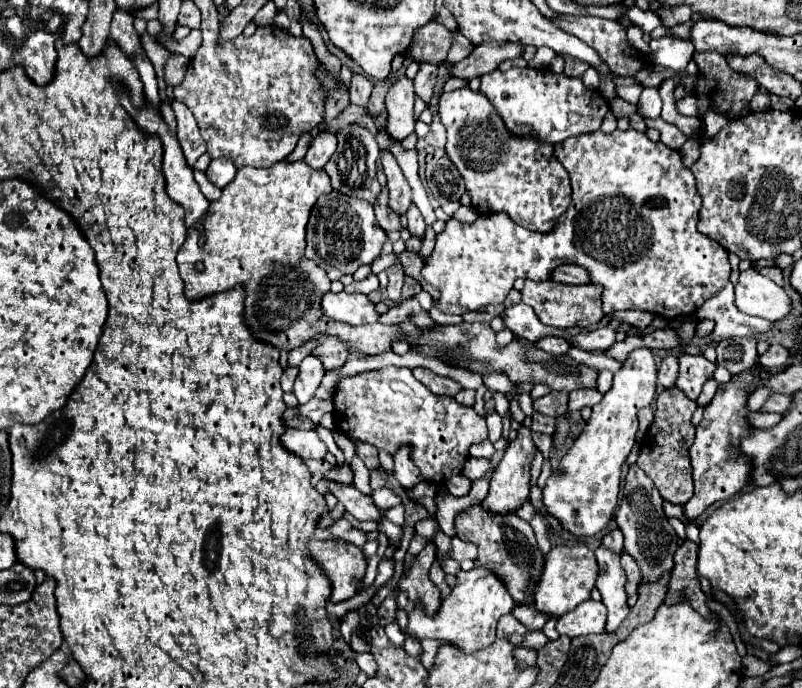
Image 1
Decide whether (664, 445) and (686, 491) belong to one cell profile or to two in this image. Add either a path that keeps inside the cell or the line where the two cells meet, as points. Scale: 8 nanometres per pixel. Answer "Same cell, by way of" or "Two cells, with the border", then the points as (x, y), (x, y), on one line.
Same cell, by way of (671, 469)

